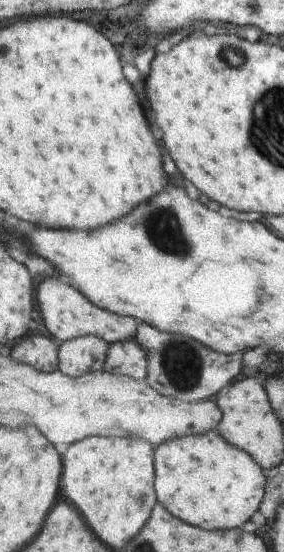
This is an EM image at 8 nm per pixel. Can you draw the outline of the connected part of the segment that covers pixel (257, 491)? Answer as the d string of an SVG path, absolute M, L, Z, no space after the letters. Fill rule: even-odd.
M217 432L178 437L154 448L154 474L157 501L179 520L204 530L241 528L260 508L266 478L263 470L244 452L229 445Z

